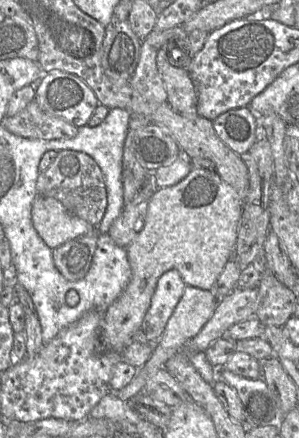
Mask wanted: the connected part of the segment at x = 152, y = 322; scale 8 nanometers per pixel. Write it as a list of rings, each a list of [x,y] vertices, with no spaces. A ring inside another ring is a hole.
[[[175,269],[168,270],[159,277],[150,306],[141,324],[141,330],[150,342],[156,342],[161,337],[184,288],[185,284]]]

